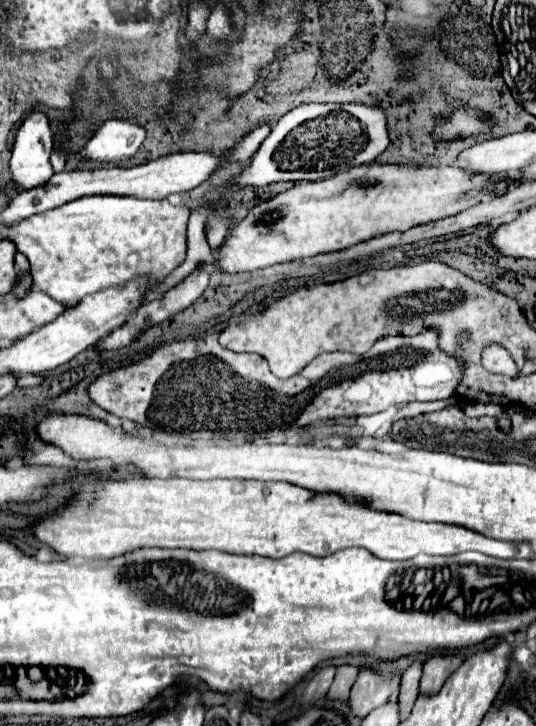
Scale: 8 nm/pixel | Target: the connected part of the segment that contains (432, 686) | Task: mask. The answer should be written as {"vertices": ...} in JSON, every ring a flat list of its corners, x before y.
{"vertices":[[435,655,425,661,421,677,421,693,437,693,447,677,463,663,459,655]]}

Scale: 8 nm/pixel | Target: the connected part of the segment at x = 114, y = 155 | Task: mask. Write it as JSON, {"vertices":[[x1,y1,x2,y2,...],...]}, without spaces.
{"vertices":[[109,119,81,151,67,157,67,165,71,169,81,169,91,161,115,163,121,159,131,159,143,139,145,129,141,125,123,119]]}

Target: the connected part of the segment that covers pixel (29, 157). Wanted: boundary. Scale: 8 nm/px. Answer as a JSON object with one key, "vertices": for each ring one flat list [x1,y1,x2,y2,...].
{"vertices":[[33,111,19,127,13,157,11,157,11,183,17,191,27,191,45,185,53,177,49,163,51,155,51,129,45,113]]}

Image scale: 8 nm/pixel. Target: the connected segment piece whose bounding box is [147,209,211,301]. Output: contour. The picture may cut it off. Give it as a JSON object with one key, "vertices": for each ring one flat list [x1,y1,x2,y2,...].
{"vertices":[[193,209,191,211,191,217,189,217,189,227,187,227,187,259,185,263,175,269,161,287,153,289,149,295,147,295,147,301,155,301,159,299,167,289,171,289,171,285,179,283,183,277,189,275,189,271,193,271,201,261,205,263,211,263,211,247,205,239,205,231,203,231,203,221,205,221,205,215,199,211,199,209]]}

